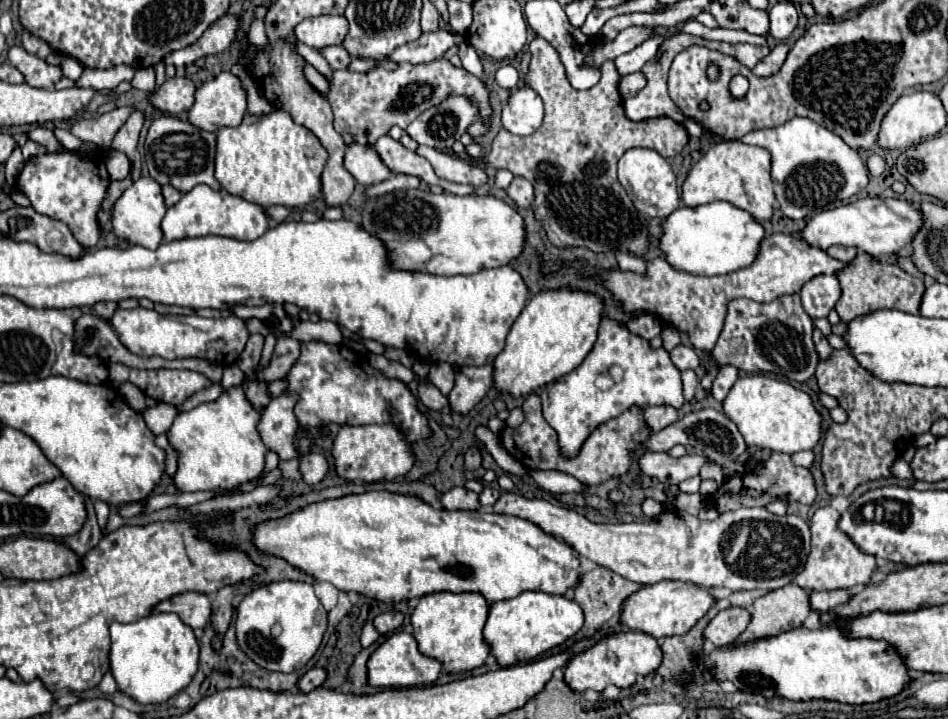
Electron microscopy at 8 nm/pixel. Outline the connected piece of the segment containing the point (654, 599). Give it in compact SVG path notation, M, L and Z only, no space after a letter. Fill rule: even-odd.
M660 581L654 585L642 587L638 593L626 599L622 619L620 623L644 631L652 637L668 637L668 635L684 635L688 633L714 605L714 597L710 589L704 589L696 583L684 583L684 581Z

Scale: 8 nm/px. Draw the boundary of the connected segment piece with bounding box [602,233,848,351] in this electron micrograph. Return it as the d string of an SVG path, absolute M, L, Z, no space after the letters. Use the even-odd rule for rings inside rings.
M774 233L762 241L760 255L756 261L746 267L738 269L726 275L692 275L684 271L676 271L664 257L648 259L648 273L636 275L630 271L612 271L604 273L604 285L614 293L614 297L624 305L626 311L650 311L656 317L660 317L664 323L676 327L678 331L686 331L690 337L690 343L698 349L712 351L716 345L722 321L726 317L726 305L736 297L748 297L758 303L770 303L776 297L798 293L808 279L814 279L816 275L836 275L848 263L832 259L824 249L812 247L804 239L796 235L784 235Z

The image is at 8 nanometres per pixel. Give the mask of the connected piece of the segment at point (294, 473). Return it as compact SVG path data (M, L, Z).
M290 459L290 461L280 461L278 465L282 469L282 475L288 479L298 479L300 477L300 459Z

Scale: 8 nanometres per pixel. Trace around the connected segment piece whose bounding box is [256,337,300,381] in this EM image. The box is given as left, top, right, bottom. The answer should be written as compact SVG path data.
M280 337L276 341L270 367L268 369L260 369L260 367L256 369L258 379L274 381L274 379L286 377L298 357L300 357L300 341L296 341L292 337Z

